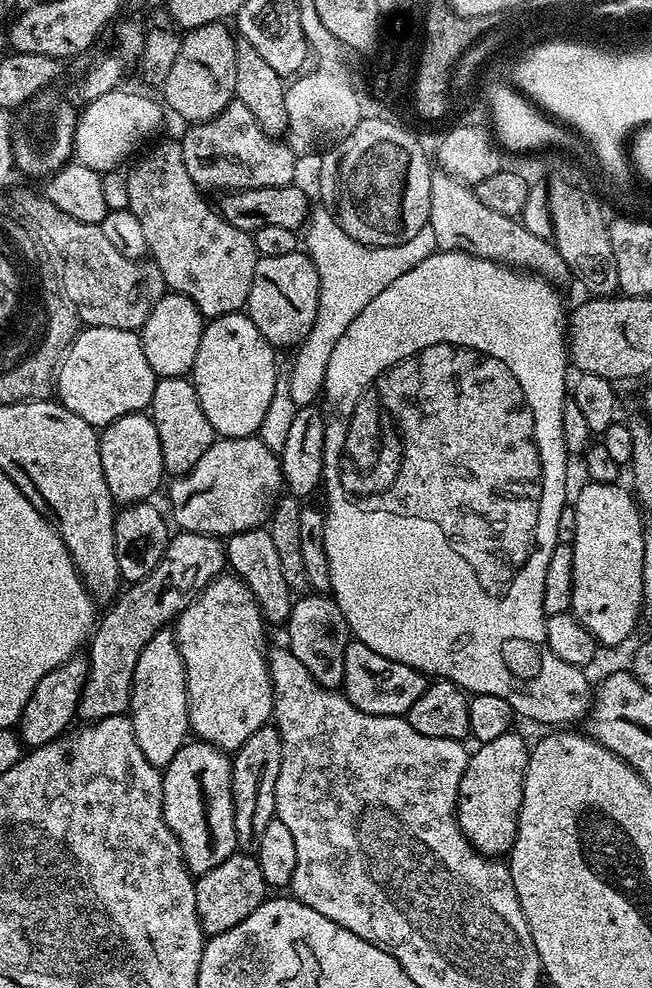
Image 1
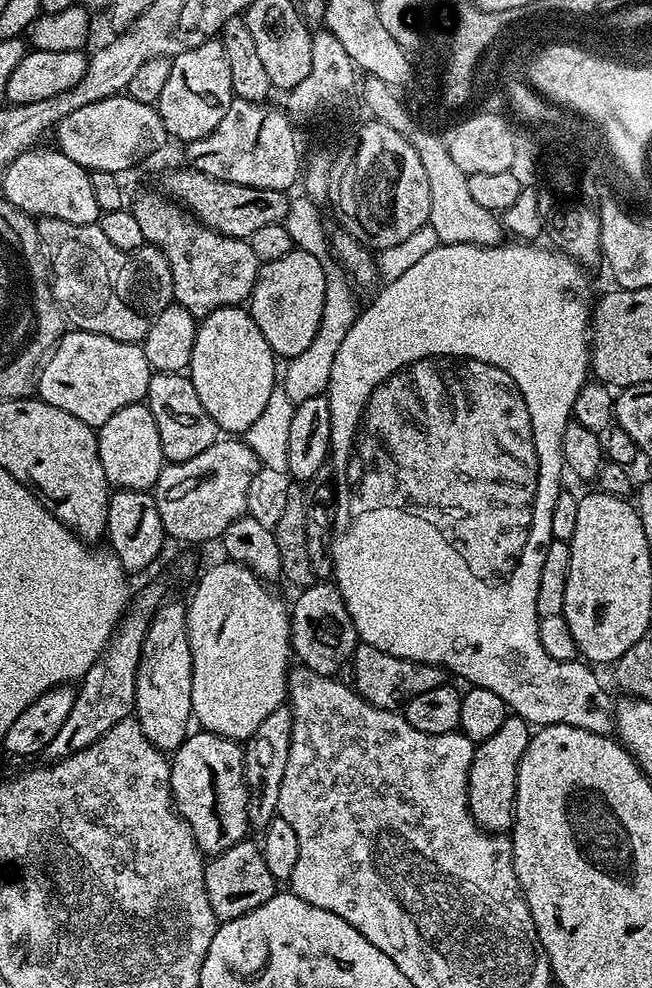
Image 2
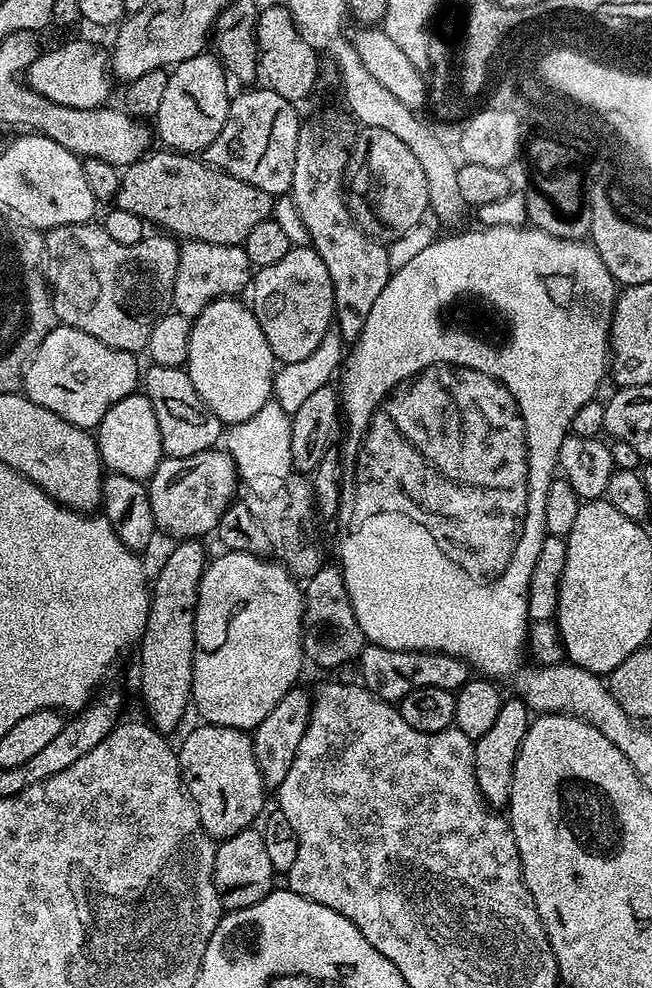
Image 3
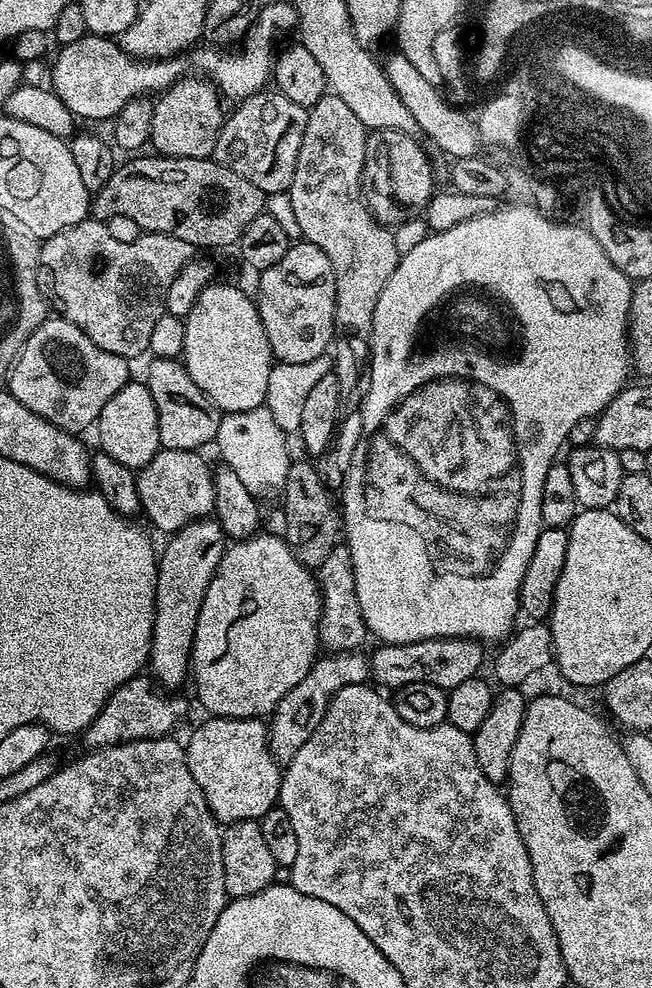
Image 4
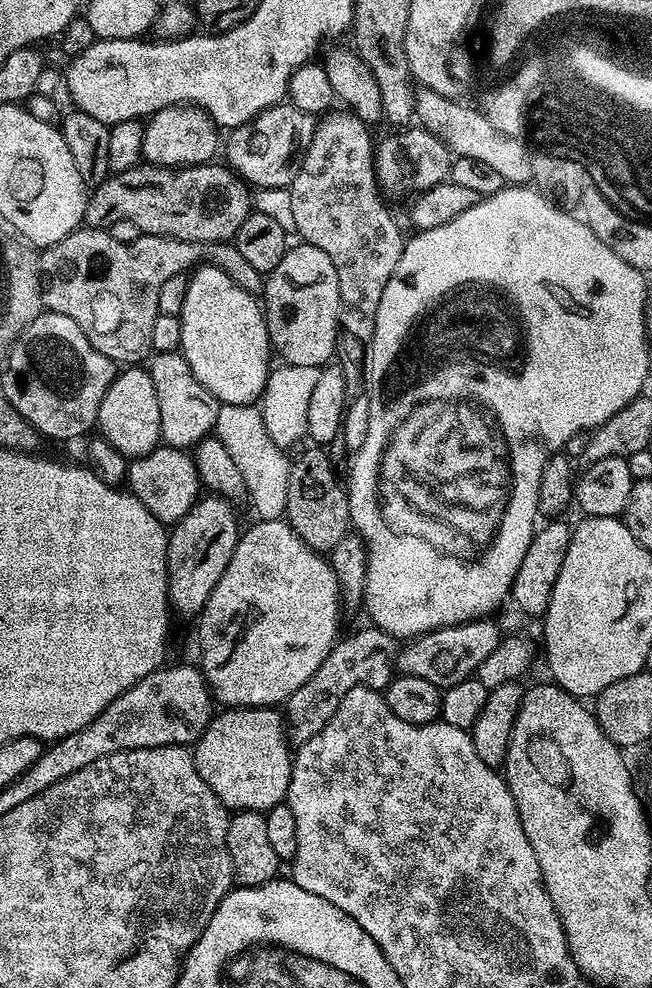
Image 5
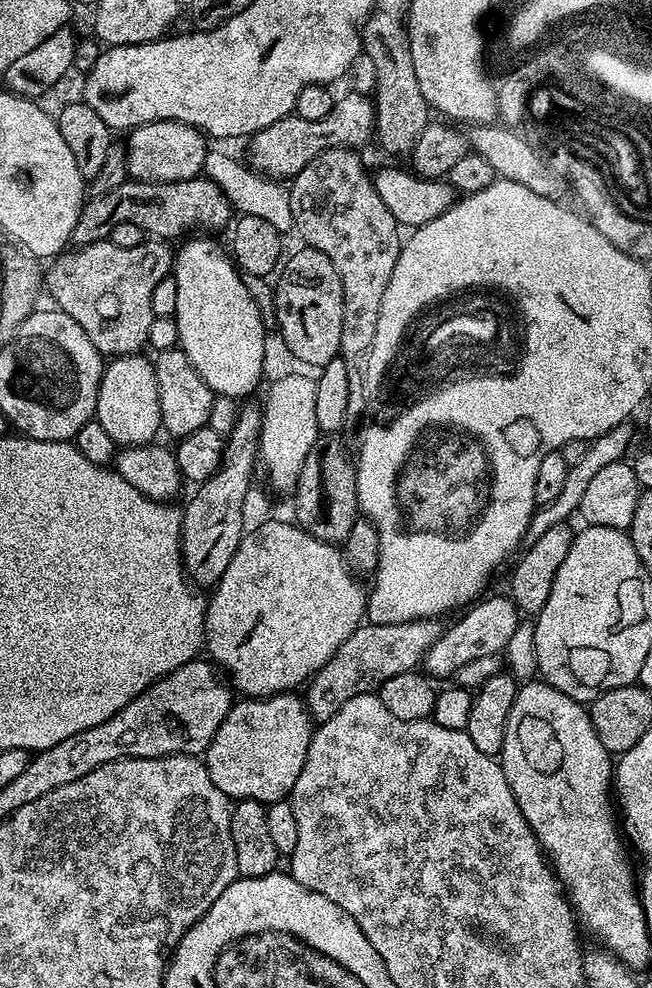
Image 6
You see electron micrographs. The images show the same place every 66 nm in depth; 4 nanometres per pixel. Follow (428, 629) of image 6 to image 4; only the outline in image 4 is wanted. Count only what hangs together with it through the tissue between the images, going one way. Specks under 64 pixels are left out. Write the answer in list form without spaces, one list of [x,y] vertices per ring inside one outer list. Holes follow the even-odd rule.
[[[363,651],[355,652],[333,652],[321,655],[312,663],[312,669],[278,702],[278,706],[272,711],[268,725],[268,749],[270,754],[281,766],[286,766],[294,758],[298,750],[302,750],[302,745],[306,743],[306,738],[318,730],[330,702],[342,690],[342,686],[351,684],[363,684],[370,676],[370,660]]]

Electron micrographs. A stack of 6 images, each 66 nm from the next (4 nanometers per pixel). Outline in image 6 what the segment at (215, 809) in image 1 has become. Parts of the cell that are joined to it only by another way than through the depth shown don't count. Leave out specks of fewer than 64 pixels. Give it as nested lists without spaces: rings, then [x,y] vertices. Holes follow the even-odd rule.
[[[295,691],[281,692],[279,696],[240,698],[233,703],[222,726],[218,726],[218,734],[214,734],[210,746],[202,754],[204,765],[210,774],[210,782],[214,782],[214,786],[218,786],[222,794],[233,801],[257,800],[265,806],[291,797],[294,782],[298,782],[298,774],[302,774],[314,731],[305,701],[301,697],[299,700],[296,695]]]

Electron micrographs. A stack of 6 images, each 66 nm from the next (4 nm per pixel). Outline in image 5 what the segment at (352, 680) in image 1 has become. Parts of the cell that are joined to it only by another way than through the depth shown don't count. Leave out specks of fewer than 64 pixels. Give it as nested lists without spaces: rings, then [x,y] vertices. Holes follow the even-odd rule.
[[[481,618],[467,620],[464,624],[455,624],[449,628],[439,628],[433,632],[426,632],[422,636],[409,639],[408,644],[399,649],[394,665],[397,673],[426,678],[426,682],[434,682],[434,686],[441,690],[450,686],[458,686],[458,682],[471,680],[475,677],[478,666],[482,666],[489,654],[498,646],[502,639],[502,631],[495,624],[495,619]]]

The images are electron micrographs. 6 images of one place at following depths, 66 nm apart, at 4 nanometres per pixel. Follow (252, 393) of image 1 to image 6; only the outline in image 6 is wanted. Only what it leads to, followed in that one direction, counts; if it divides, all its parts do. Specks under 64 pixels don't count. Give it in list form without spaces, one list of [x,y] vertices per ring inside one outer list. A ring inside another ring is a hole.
[[[185,239],[180,252],[174,256],[174,275],[176,278],[176,315],[174,317],[180,335],[179,348],[190,358],[194,370],[202,374],[202,382],[210,386],[216,396],[241,398],[254,391],[260,384],[264,372],[264,319],[260,316],[254,298],[246,290],[231,255],[224,252],[212,240]]]

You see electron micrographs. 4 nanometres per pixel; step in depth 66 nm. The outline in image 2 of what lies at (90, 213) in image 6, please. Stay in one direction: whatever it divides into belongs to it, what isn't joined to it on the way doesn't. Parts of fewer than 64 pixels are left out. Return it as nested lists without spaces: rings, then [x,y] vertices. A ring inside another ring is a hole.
[[[187,166],[176,168],[173,172],[168,172],[160,180],[159,187],[163,195],[169,200],[180,205],[185,212],[191,212],[196,219],[201,220],[210,230],[221,232],[223,236],[238,236],[247,238],[254,234],[262,226],[274,226],[282,224],[288,217],[288,202],[290,199],[288,192],[279,192],[269,188],[259,188],[258,186],[238,186],[234,182],[226,182],[218,178],[210,178],[210,174],[202,174],[198,170]]]

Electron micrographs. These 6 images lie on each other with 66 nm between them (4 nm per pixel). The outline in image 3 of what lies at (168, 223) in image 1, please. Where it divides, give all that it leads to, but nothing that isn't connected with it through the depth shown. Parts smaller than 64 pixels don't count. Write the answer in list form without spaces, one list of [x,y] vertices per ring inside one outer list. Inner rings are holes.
[[[184,240],[178,254],[178,274],[174,274],[172,308],[178,314],[194,318],[210,306],[210,302],[236,298],[249,287],[254,266],[239,244],[215,244],[201,240]]]

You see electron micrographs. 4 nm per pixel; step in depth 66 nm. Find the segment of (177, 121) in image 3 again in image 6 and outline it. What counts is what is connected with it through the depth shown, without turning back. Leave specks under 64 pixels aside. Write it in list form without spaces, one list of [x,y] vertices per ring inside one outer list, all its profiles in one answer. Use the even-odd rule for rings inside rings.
[[[159,120],[131,129],[127,136],[128,174],[133,180],[145,180],[155,184],[182,182],[195,180],[204,171],[210,140],[194,126],[173,120]]]

